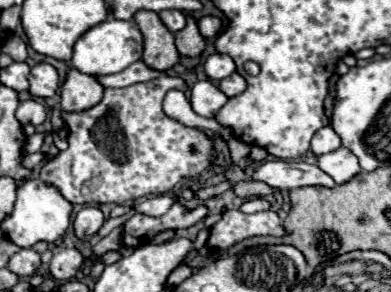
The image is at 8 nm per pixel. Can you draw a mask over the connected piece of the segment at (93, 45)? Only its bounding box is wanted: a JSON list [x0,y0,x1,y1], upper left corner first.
[72,18,142,76]

